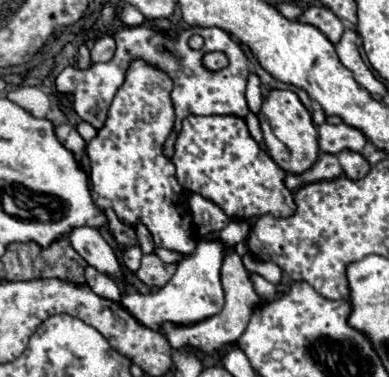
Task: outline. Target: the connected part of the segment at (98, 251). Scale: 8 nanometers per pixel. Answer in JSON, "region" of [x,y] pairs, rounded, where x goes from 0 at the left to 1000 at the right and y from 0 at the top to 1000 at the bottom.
{"region":[[[208,599],[177,621],[177,637],[183,637],[193,668],[203,679],[213,679],[229,706],[249,711],[265,727],[285,727],[285,732],[316,743],[311,700],[296,679],[296,663],[270,642],[270,631],[260,626],[254,610]]]}

